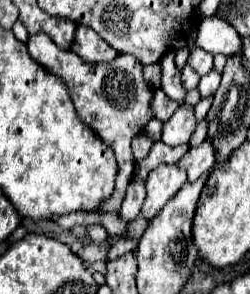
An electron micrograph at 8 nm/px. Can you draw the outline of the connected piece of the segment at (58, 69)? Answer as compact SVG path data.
M38 33L28 39L28 51L34 61L38 61L46 71L62 77L68 85L70 97L74 101L76 113L80 121L90 127L112 151L118 161L118 175L116 175L116 189L114 193L98 207L96 213L118 213L120 205L126 195L126 187L134 175L134 157L130 151L130 141L136 133L140 133L150 119L150 101L154 97L154 89L142 77L142 65L132 55L118 55L112 63L88 63L78 57L74 51L60 49L48 35Z

